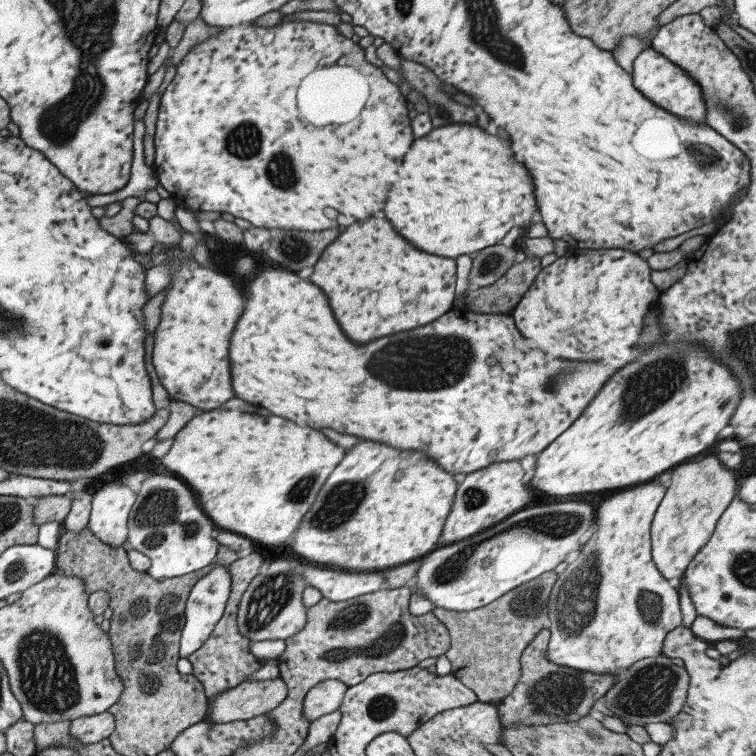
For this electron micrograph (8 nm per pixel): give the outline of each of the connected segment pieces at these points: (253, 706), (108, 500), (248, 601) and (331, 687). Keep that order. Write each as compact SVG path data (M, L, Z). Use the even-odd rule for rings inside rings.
M281 678L274 680L244 680L238 686L223 690L215 694L212 699L207 698L207 712L209 718L216 724L248 720L274 710L288 696L288 687Z
M119 478L106 482L93 494L87 527L104 544L127 548L128 517L136 497L137 493L123 485Z
M276 560L248 585L237 614L237 627L242 636L251 641L286 640L305 627L308 608L302 603L302 592L307 586L296 568L290 560Z
M323 680L313 686L303 702L303 713L310 722L339 710L349 686L341 680Z

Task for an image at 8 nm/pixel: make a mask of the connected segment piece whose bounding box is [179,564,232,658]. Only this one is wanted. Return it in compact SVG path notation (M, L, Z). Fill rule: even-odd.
M216 564L216 566L200 577L191 588L189 597L185 604L185 623L179 642L179 656L187 658L194 651L198 650L204 641L214 630L216 623L224 614L227 600L231 593L232 577L226 567Z

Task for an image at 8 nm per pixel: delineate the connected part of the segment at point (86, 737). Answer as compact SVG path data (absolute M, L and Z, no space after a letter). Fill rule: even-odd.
M110 711L94 716L81 716L70 721L70 732L73 739L81 743L97 743L104 738L109 738L116 726L116 721Z

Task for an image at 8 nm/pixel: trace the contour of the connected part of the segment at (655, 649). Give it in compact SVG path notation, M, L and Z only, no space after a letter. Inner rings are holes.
M644 484L644 486L638 486L638 488L634 488L634 490L616 492L614 496L610 496L606 502L602 502L602 504L595 509L595 523L596 526L598 526L596 533L594 533L592 538L588 539L588 542L584 544L584 548L581 546L581 554L578 558L559 574L549 594L547 614L550 619L549 631L551 635L546 649L546 656L550 662L559 664L560 666L567 666L568 668L575 668L576 670L593 672L593 674L605 674L605 672L608 672L609 674L620 675L623 674L625 669L630 668L632 664L639 660L663 654L665 636L671 630L678 628L683 621L679 603L679 592L676 589L676 585L663 577L657 569L651 555L651 526L654 514L661 500L664 498L665 490L666 488L660 484Z

